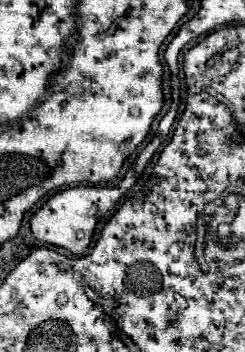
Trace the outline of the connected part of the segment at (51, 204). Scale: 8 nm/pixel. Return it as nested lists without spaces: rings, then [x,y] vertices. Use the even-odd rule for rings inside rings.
[[[129,170],[117,186],[75,186],[75,188],[67,188],[67,190],[61,190],[57,194],[53,194],[31,216],[33,236],[41,242],[65,248],[73,254],[81,254],[91,242],[91,236],[93,236],[95,224],[99,220],[99,214],[105,214],[105,212],[113,210],[115,204],[119,202],[119,198],[135,184],[135,180],[137,180],[135,172]]]

